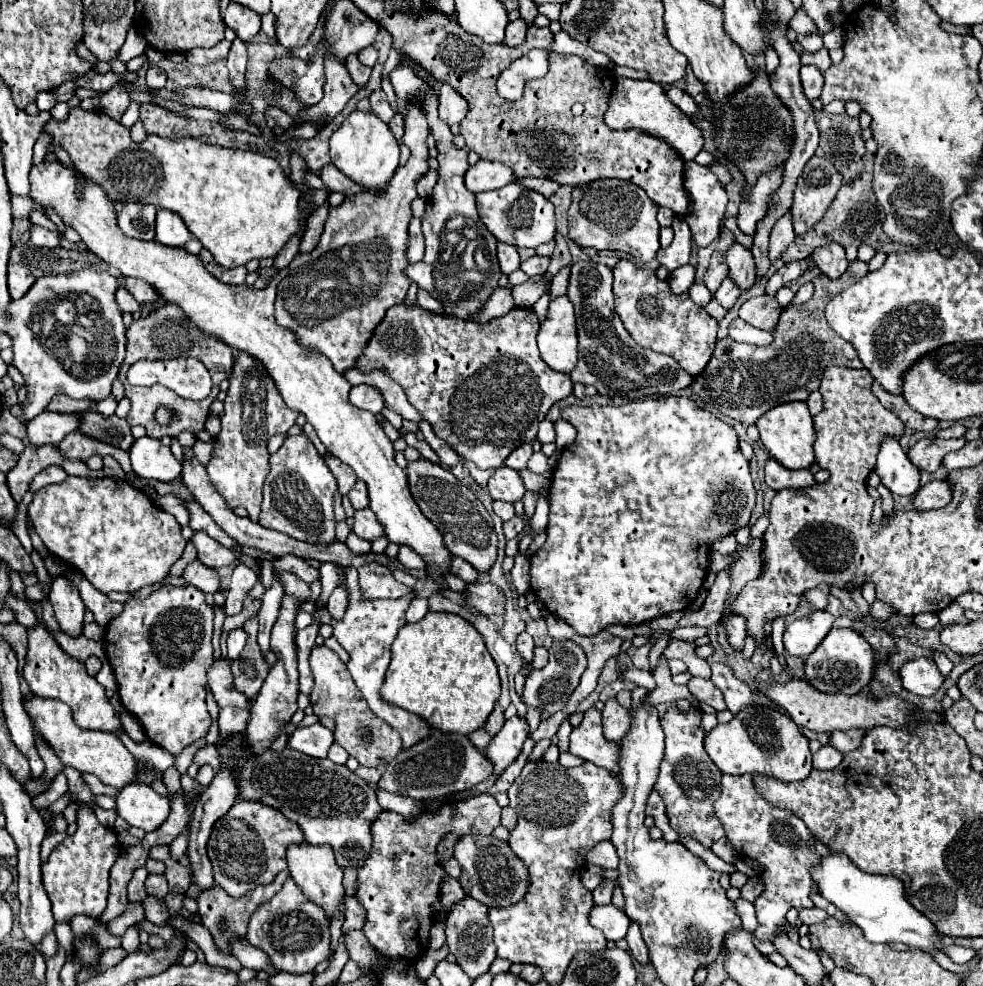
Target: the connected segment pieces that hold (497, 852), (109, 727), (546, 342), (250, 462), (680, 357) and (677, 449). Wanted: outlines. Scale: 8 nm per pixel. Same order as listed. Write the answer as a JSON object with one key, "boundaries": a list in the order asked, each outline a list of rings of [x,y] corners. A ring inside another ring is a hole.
{"boundaries":[[[[461,835],[457,845],[455,845],[455,859],[459,861],[461,869],[461,877],[459,883],[463,887],[463,891],[481,901],[483,905],[513,905],[517,903],[527,889],[527,869],[525,865],[521,865],[521,861],[517,861],[517,857],[513,855],[513,851],[509,849],[507,841],[499,841],[491,835],[481,835],[481,837],[473,837],[473,835]]],[[[41,623],[27,629],[27,641],[29,643],[27,643],[23,677],[25,677],[25,681],[29,683],[29,687],[35,695],[49,697],[49,699],[59,699],[59,701],[67,703],[73,711],[75,723],[83,729],[99,729],[99,731],[111,731],[111,733],[121,729],[119,715],[109,705],[105,689],[93,677],[89,677],[85,673],[85,665],[81,661],[67,655],[57,645],[53,635]]],[[[563,295],[549,303],[547,319],[537,333],[541,359],[559,373],[571,373],[577,365],[577,327],[571,301]]],[[[235,353],[233,373],[229,375],[229,391],[225,399],[225,411],[221,415],[221,433],[217,435],[217,447],[213,459],[207,465],[207,473],[215,489],[227,501],[231,509],[243,505],[249,513],[249,519],[257,523],[261,511],[261,493],[265,477],[269,475],[269,451],[267,441],[277,433],[287,433],[295,425],[299,413],[293,413],[283,401],[283,397],[273,389],[273,381],[261,373],[257,361],[241,357]]],[[[621,259],[613,269],[613,293],[615,311],[637,345],[671,355],[689,375],[705,369],[717,343],[717,321],[695,305],[689,295],[673,295],[669,283],[659,281],[653,269],[639,269],[627,259]],[[641,299],[643,307],[639,307]]],[[[689,397],[641,399],[641,401],[631,401],[631,403],[627,403],[627,405],[621,405],[621,407],[611,407],[611,405],[607,405],[607,407],[599,407],[599,405],[595,405],[595,407],[579,407],[579,405],[573,405],[573,407],[567,407],[567,409],[563,411],[563,419],[569,421],[569,423],[577,429],[577,439],[575,439],[575,443],[573,443],[571,447],[563,449],[563,453],[561,453],[561,457],[559,457],[555,469],[553,469],[553,479],[551,479],[551,489],[549,489],[549,509],[551,509],[551,513],[549,513],[549,523],[547,523],[547,541],[545,541],[543,547],[531,557],[531,589],[533,589],[533,593],[545,603],[545,607],[547,607],[555,617],[563,619],[563,621],[565,621],[567,625],[571,625],[579,635],[587,635],[587,637],[597,635],[599,631],[603,631],[603,629],[609,627],[609,625],[617,625],[617,623],[621,623],[621,625],[639,625],[639,623],[651,621],[651,619],[655,619],[655,617],[661,617],[661,615],[665,615],[665,613],[673,613],[673,611],[683,611],[683,609],[687,609],[687,607],[695,601],[695,597],[697,597],[697,593],[699,593],[699,589],[701,589],[701,585],[703,585],[703,579],[705,579],[705,575],[707,575],[707,569],[709,569],[709,545],[711,545],[717,537],[723,537],[725,533],[735,533],[739,527],[749,525],[749,517],[751,517],[751,511],[753,511],[753,507],[755,507],[755,489],[753,489],[753,479],[751,479],[749,463],[743,459],[743,455],[741,455],[741,451],[739,451],[739,439],[737,439],[733,427],[727,425],[725,421],[717,419],[713,413],[709,413],[709,411],[705,411],[705,409],[701,409],[701,407],[697,407],[697,403],[693,403]],[[647,609],[651,609],[651,611],[653,611],[653,609],[663,609],[665,613],[643,613],[643,611],[647,611]]]]}

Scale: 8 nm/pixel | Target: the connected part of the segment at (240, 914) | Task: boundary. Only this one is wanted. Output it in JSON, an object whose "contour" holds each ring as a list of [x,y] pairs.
{"contour":[[[289,871],[279,873],[279,875],[277,875],[277,881],[273,881],[273,885],[257,887],[257,889],[253,889],[253,893],[249,893],[249,895],[237,899],[237,901],[233,901],[233,897],[229,897],[221,887],[211,887],[211,889],[205,889],[205,891],[201,893],[201,897],[197,899],[197,903],[199,903],[199,915],[201,915],[203,925],[209,929],[209,933],[211,933],[215,945],[219,947],[219,951],[221,951],[223,955],[231,955],[231,943],[233,943],[235,939],[239,939],[239,937],[245,939],[247,923],[249,923],[251,915],[257,911],[257,907],[261,907],[263,903],[267,903],[269,897],[273,897],[273,895],[283,887],[283,883],[287,881],[287,877],[289,877]]]}

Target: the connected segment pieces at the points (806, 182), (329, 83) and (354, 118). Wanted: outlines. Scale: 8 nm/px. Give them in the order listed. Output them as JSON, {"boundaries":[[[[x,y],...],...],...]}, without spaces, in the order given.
{"boundaries":[[[[811,157],[797,181],[795,201],[793,201],[793,231],[795,235],[805,235],[829,209],[841,187],[841,173],[831,161],[823,157]]],[[[333,53],[325,55],[325,97],[321,103],[303,111],[303,121],[323,119],[323,117],[333,119],[337,113],[343,111],[347,101],[357,91],[359,91],[359,85],[353,83],[345,63]]],[[[353,111],[343,125],[331,135],[331,163],[357,185],[373,193],[383,193],[399,167],[399,145],[391,135],[387,123],[377,119],[371,111]]]]}

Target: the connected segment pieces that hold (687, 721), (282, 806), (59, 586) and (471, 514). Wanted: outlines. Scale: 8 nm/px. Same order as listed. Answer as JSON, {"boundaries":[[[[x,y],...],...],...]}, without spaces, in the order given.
{"boundaries":[[[[669,707],[665,715],[661,715],[661,727],[665,733],[665,757],[661,761],[661,771],[655,781],[655,791],[665,801],[667,817],[671,829],[675,829],[681,837],[691,837],[699,841],[705,849],[711,849],[723,837],[721,823],[713,813],[713,801],[717,801],[721,793],[721,771],[703,749],[705,731],[699,727],[701,711],[691,709],[687,715],[677,713],[675,707]]],[[[243,733],[231,735],[223,741],[219,739],[215,747],[219,753],[219,761],[225,763],[235,775],[239,799],[259,801],[281,811],[289,821],[297,823],[303,829],[305,839],[311,845],[329,845],[337,857],[339,867],[361,867],[365,863],[365,857],[371,849],[371,823],[383,809],[379,809],[373,787],[369,787],[361,777],[351,773],[345,765],[335,765],[329,759],[315,759],[291,747],[285,747],[283,751],[265,749],[263,753],[251,753]]],[[[63,575],[53,577],[51,589],[49,589],[49,601],[53,605],[55,617],[59,621],[59,627],[71,635],[79,637],[83,631],[83,613],[85,605],[79,597],[77,587]]],[[[423,457],[407,465],[407,483],[421,513],[441,531],[447,551],[469,561],[477,571],[489,571],[489,565],[493,565],[497,557],[497,535],[489,513],[475,493],[461,485],[449,469],[443,469]]]]}

